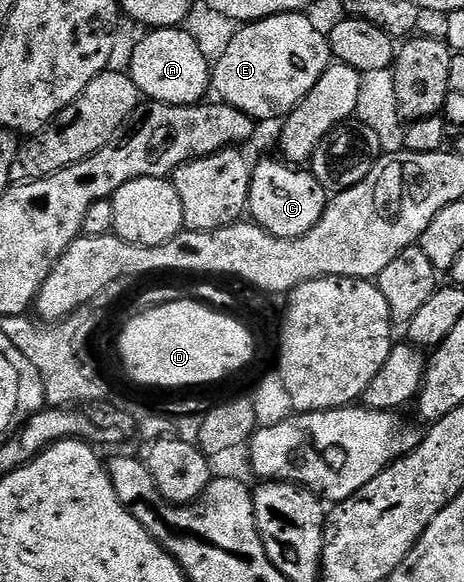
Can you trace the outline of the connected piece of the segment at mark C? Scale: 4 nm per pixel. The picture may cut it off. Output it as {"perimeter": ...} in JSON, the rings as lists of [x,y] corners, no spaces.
{"perimeter":[[[263,158],[254,163],[247,201],[249,214],[255,225],[262,230],[268,230],[273,236],[300,238],[321,220],[327,210],[329,194],[311,175],[310,169],[275,158]]]}

